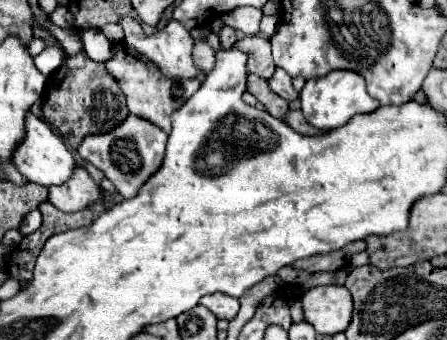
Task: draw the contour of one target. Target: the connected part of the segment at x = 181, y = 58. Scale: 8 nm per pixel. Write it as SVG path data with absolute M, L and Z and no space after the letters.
M121 16L119 26L125 32L125 44L129 44L137 52L153 60L161 68L161 72L165 72L165 76L175 76L175 78L199 78L201 76L201 72L193 66L193 60L191 60L195 40L191 38L189 30L185 30L177 20L169 20L163 30L157 30L153 34L145 34L141 22L131 16Z

